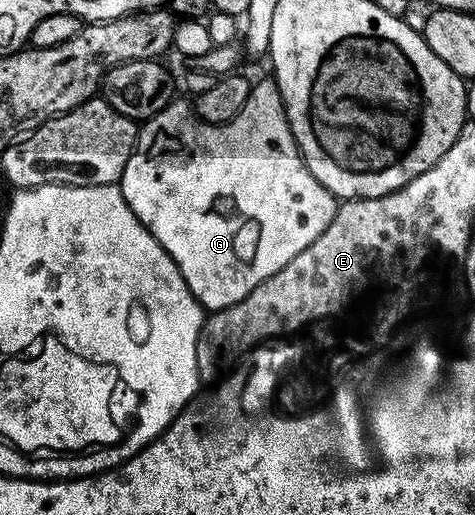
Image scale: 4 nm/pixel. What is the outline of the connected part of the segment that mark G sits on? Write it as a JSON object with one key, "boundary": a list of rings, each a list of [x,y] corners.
{"boundary":[[[273,79],[255,80],[250,87],[248,103],[244,103],[240,115],[236,115],[236,119],[223,125],[209,125],[206,121],[201,121],[189,100],[169,101],[156,116],[147,119],[139,128],[134,153],[128,159],[122,172],[120,188],[128,207],[132,207],[132,211],[140,219],[140,223],[144,223],[144,227],[157,239],[160,247],[164,247],[164,251],[168,251],[168,255],[176,263],[180,275],[184,275],[184,283],[188,283],[192,295],[206,311],[226,309],[229,305],[240,303],[257,285],[264,283],[284,267],[288,267],[288,263],[292,263],[292,259],[296,259],[296,255],[300,255],[300,251],[304,251],[309,245],[316,243],[316,239],[320,239],[324,235],[324,231],[328,231],[340,204],[339,198],[333,197],[318,182],[316,175],[312,175],[312,171],[308,171],[302,158],[302,152],[299,151],[296,139],[290,130],[278,85]]]}

